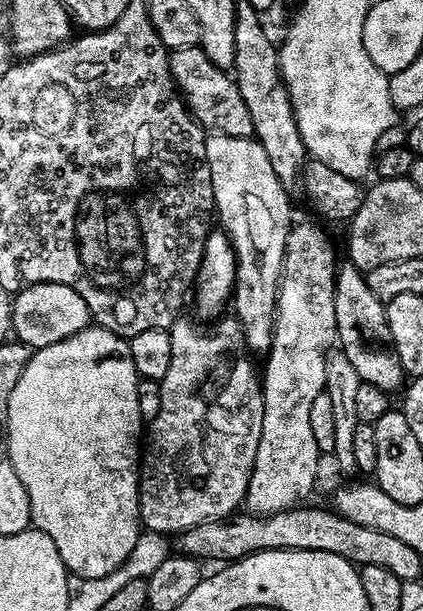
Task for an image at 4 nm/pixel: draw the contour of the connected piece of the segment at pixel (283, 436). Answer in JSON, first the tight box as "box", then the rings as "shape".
{"box":[244,223,336,515],"shape":[[[310,223],[291,226],[286,238],[286,256],[282,266],[282,280],[278,283],[278,300],[274,314],[274,336],[266,359],[266,371],[261,372],[264,421],[256,449],[256,461],[248,481],[244,500],[247,512],[255,515],[272,515],[297,507],[314,487],[318,479],[320,452],[316,437],[312,437],[312,401],[326,389],[326,357],[335,346],[336,305],[334,304],[334,243],[318,227]]]}

